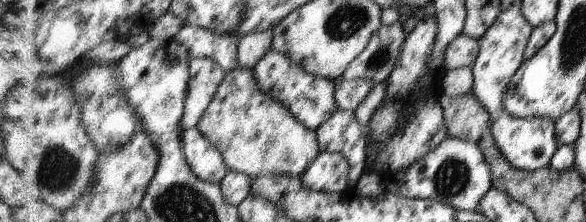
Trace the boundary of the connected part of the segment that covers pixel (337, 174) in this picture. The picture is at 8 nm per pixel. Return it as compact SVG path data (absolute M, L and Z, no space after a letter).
M320 152L316 160L300 174L301 184L309 190L344 193L349 187L349 162L339 153Z

